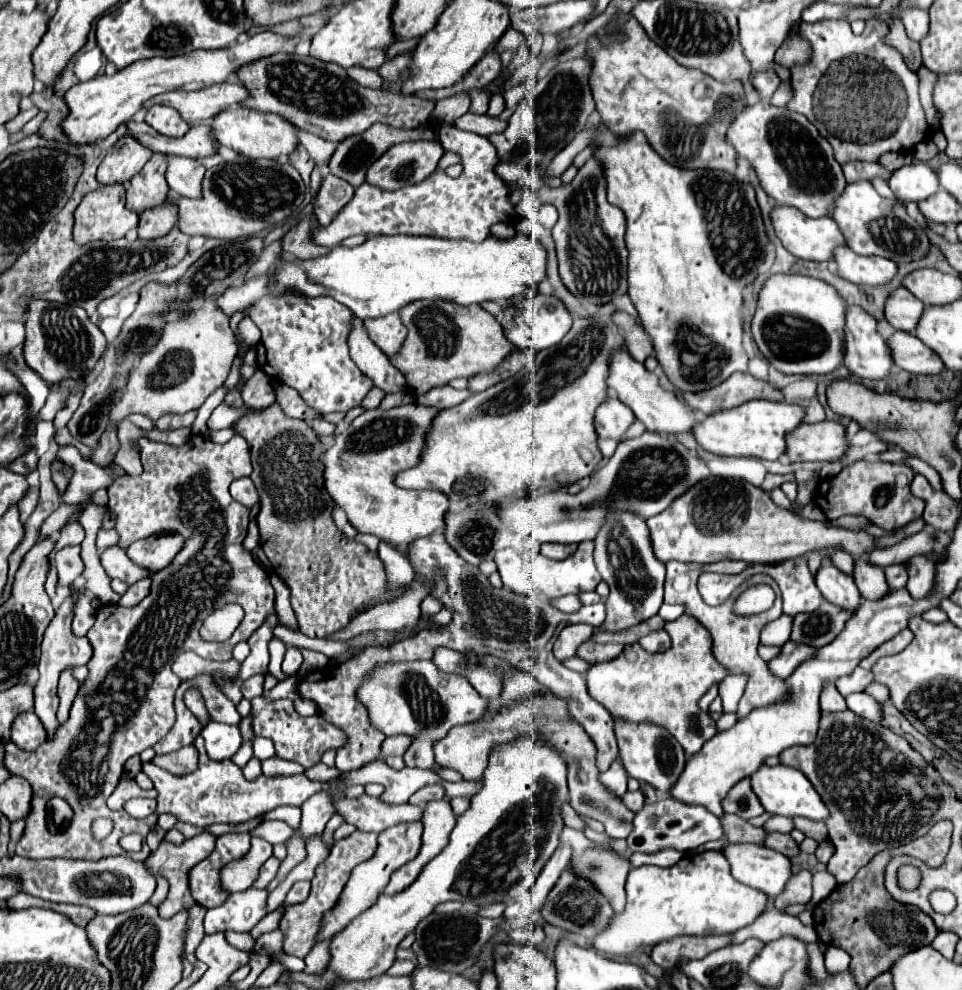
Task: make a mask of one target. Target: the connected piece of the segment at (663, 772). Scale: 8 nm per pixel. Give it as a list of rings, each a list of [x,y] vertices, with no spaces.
[[[615,721],[615,735],[619,743],[619,759],[625,765],[629,777],[653,785],[657,791],[669,795],[673,783],[677,783],[687,763],[683,747],[659,725]]]

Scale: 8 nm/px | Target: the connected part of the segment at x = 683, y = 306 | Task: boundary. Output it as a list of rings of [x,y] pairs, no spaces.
[[[599,127],[593,139],[599,141],[595,155],[599,155],[607,175],[607,199],[625,211],[627,217],[629,297],[639,313],[643,329],[651,337],[665,375],[677,391],[703,391],[723,383],[735,371],[747,373],[749,357],[743,349],[741,291],[759,275],[769,241],[755,189],[749,183],[739,183],[727,171],[691,171],[669,165],[651,149],[643,133],[619,139],[611,135],[609,129],[603,131]]]

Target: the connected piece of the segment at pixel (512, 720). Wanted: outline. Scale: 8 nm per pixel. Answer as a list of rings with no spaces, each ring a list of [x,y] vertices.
[[[533,697],[527,699],[523,703],[517,703],[501,713],[497,713],[493,719],[485,721],[485,723],[467,723],[453,727],[447,737],[439,739],[439,743],[435,743],[435,761],[441,767],[449,767],[449,769],[457,769],[465,779],[481,779],[485,767],[487,767],[487,757],[489,757],[489,749],[493,743],[505,743],[505,741],[513,741],[517,739],[521,733],[533,733],[537,737],[545,737],[549,739],[553,745],[557,745],[557,749],[563,753],[563,757],[569,763],[569,795],[571,795],[571,807],[581,813],[581,815],[589,815],[597,821],[603,823],[605,831],[609,837],[617,837],[617,839],[625,839],[633,825],[633,817],[635,813],[629,811],[619,799],[615,799],[597,779],[599,771],[595,767],[595,745],[589,739],[589,735],[583,731],[583,727],[579,723],[569,723],[567,721],[567,703],[563,703],[557,697]]]

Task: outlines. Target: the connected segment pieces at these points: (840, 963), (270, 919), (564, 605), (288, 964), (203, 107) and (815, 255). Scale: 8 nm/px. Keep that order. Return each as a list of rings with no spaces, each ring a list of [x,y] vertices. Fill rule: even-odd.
[[[827,947],[825,951],[825,967],[827,971],[843,971],[849,967],[849,955],[839,947]]]
[[[277,909],[277,911],[273,911],[273,913],[267,913],[267,917],[265,917],[265,919],[261,919],[261,921],[251,929],[251,937],[253,937],[253,939],[259,939],[259,935],[261,935],[261,933],[269,933],[269,931],[277,929],[279,919],[281,919],[279,909]]]
[[[565,595],[563,599],[549,599],[549,603],[553,607],[557,607],[559,611],[565,611],[565,613],[573,613],[573,611],[577,611],[581,607],[577,595]]]
[[[284,951],[276,952],[271,957],[277,959],[286,970],[289,969],[293,972],[301,972],[305,968],[303,959],[288,955]]]
[[[235,79],[229,83],[211,85],[191,93],[187,91],[163,93],[147,101],[145,109],[149,109],[155,103],[169,105],[169,107],[175,107],[189,125],[193,125],[197,121],[211,121],[219,111],[225,111],[231,105],[241,105],[243,99],[247,99],[247,95],[249,95],[247,87],[243,87],[243,83]]]
[[[775,207],[773,213],[771,213],[771,217],[773,217],[775,233],[781,239],[783,247],[787,251],[791,251],[799,259],[817,261],[817,263],[821,263],[821,261],[833,261],[835,247],[841,247],[847,241],[839,233],[839,225],[835,223],[833,217],[811,219],[811,217],[805,217],[801,211],[795,211],[795,207]]]

